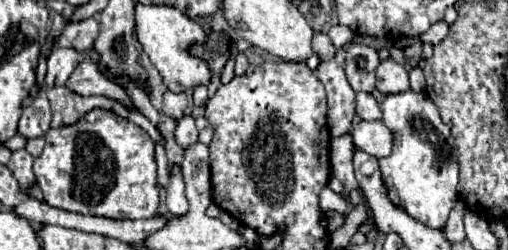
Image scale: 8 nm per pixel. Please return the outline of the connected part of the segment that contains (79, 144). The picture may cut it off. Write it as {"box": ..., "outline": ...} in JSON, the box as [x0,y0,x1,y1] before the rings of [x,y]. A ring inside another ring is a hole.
{"box":[33,110,159,220],"outline":[[[91,110],[71,126],[51,128],[33,172],[53,208],[115,220],[153,218],[159,212],[153,140],[137,124],[107,110]]]}

